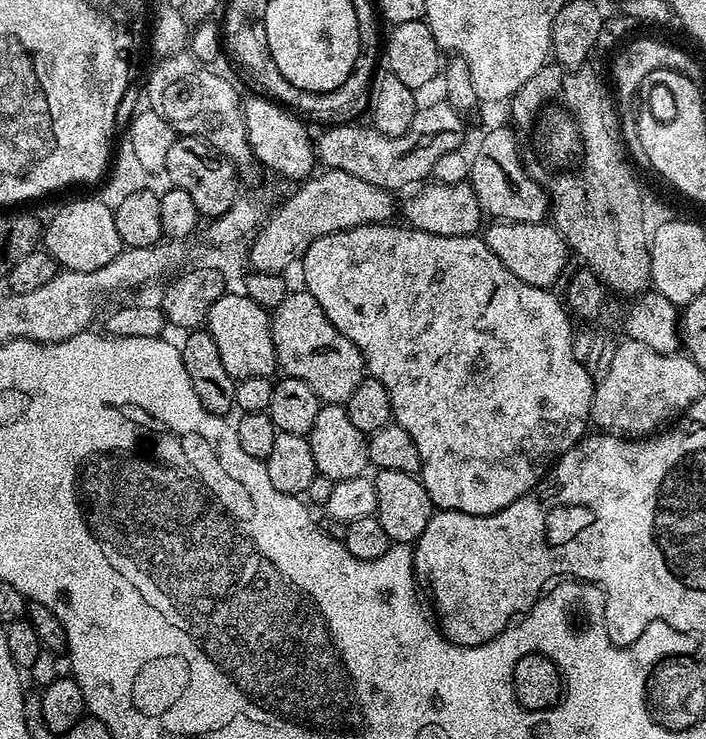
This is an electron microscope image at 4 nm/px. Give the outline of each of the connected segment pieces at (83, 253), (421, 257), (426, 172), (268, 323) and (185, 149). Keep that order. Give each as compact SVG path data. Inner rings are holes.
M98 198L72 200L53 214L52 221L47 221L43 229L43 251L49 252L61 269L70 272L99 270L108 262L114 262L116 255L122 251L118 226L114 226L115 217L115 211L104 206Z
M389 222L387 224L363 224L362 226L354 226L350 230L326 234L322 238L315 240L311 246L305 250L302 257L302 265L304 264L303 287L318 301L318 306L322 306L326 318L330 318L330 322L333 326L342 334L346 334L346 338L350 338L350 342L354 342L354 346L358 346L358 350L364 359L364 367L367 375L371 377L371 379L382 382L382 386L386 386L386 394L390 394L393 421L400 424L402 430L406 430L406 434L410 434L410 438L414 438L414 446L418 446L418 454L420 455L418 478L424 484L426 494L432 499L433 505L435 505L437 509L445 512L465 512L466 514L474 514L475 516L489 516L498 510L502 510L506 506L510 506L510 502L522 498L531 488L535 488L536 485L540 483L540 479L548 473L548 469L560 459L560 456L566 454L566 450L573 448L579 440L584 439L590 428L594 376L592 380L591 374L588 373L589 369L585 367L585 365L580 364L578 358L574 358L574 350L572 349L574 325L568 321L570 312L566 307L565 301L561 299L561 297L559 300L554 294L555 291L539 288L538 286L530 286L526 282L522 282L522 278L510 274L510 270L506 270L506 266L502 266L498 254L494 254L494 250L490 250L490 246L486 246L486 242L479 235L443 236L442 234L426 234L417 228L397 224L398 225L396 225L396 222Z
M439 103L428 104L425 108L423 105L414 122L410 122L410 130L398 134L398 138L384 136L371 126L363 128L360 122L325 127L321 131L324 133L315 137L315 155L325 169L346 170L346 174L354 174L354 178L362 178L362 182L370 182L370 186L384 188L387 192L395 193L396 188L407 184L419 185L431 177L434 162L438 162L442 154L457 151L464 140L465 117L451 104Z
M225 294L211 306L206 321L206 330L218 346L218 358L226 366L226 374L235 380L271 377L277 371L276 351L272 337L272 317L269 309L263 308L249 296Z
M181 135L177 138L167 151L165 170L171 187L186 190L194 206L198 206L201 217L215 218L226 214L238 199L238 173L233 163L198 137Z

